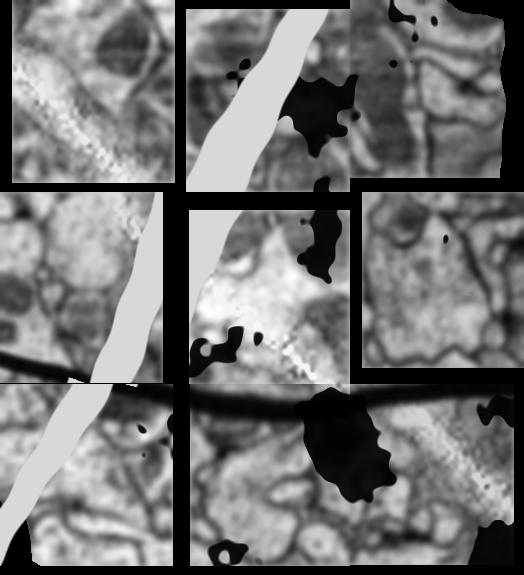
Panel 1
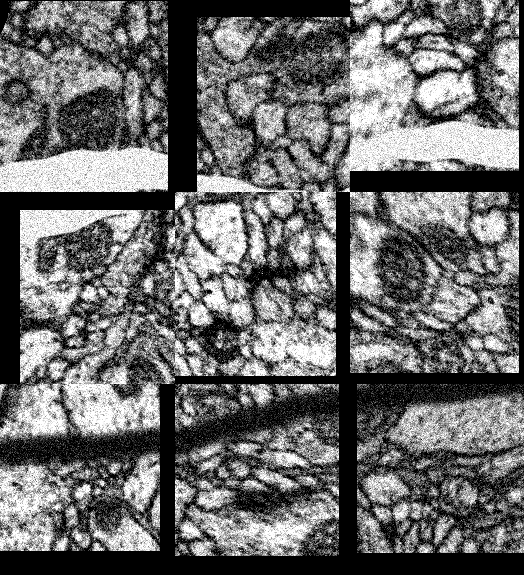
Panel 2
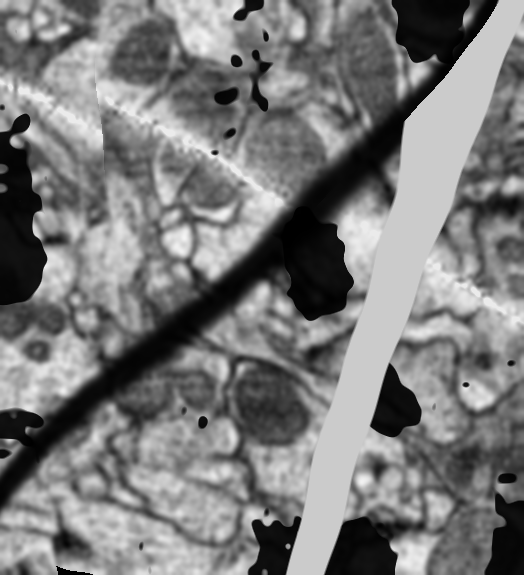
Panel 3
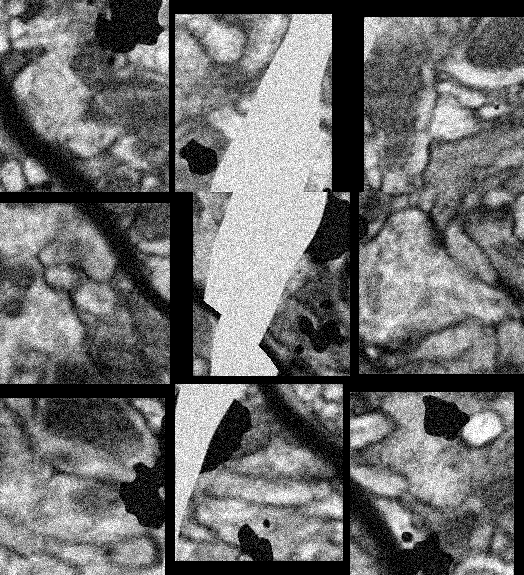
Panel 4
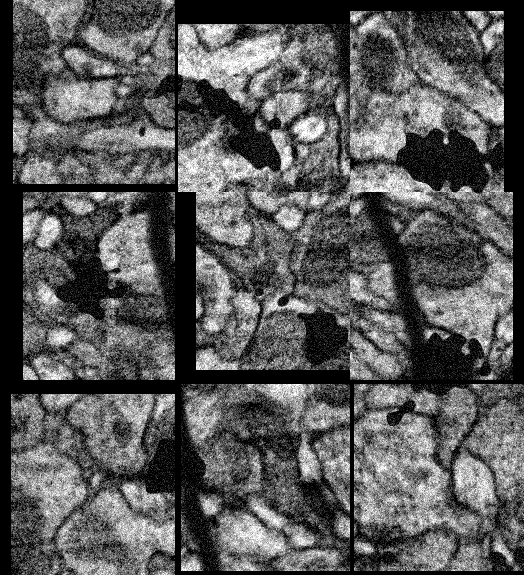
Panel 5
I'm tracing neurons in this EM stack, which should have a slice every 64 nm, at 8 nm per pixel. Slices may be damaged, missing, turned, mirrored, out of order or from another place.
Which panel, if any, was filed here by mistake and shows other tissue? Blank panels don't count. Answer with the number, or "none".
2

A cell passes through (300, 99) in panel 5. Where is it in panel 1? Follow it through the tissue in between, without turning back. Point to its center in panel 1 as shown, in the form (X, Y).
(52, 292)

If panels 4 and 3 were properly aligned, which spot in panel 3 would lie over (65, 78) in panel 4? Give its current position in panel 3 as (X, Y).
(87, 70)

